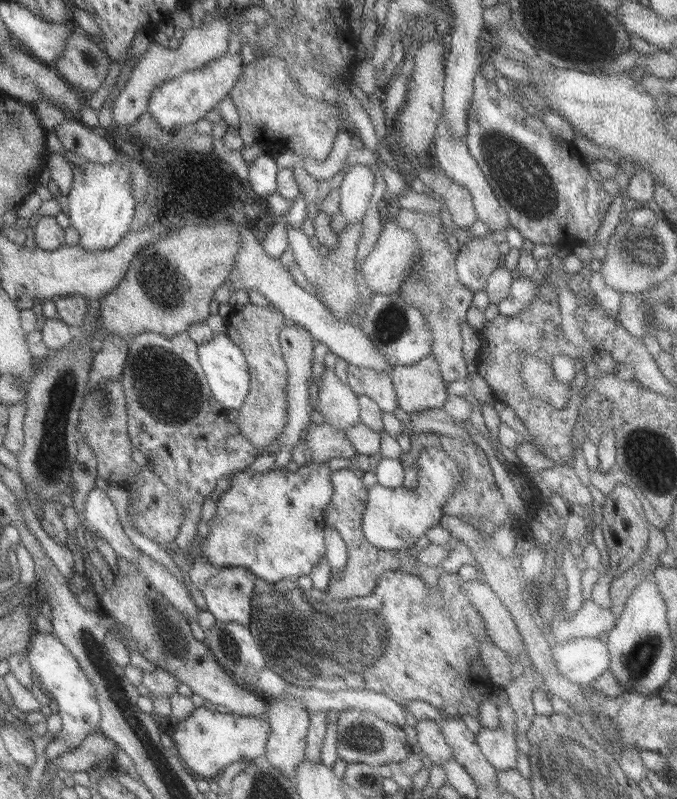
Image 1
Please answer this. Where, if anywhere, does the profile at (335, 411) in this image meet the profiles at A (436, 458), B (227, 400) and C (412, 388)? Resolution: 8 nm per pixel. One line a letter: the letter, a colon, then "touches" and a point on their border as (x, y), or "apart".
A: apart
B: apart
C: apart

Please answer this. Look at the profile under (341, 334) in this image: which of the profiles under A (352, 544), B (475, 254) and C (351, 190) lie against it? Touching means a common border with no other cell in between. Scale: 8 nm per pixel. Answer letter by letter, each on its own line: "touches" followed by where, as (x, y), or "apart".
A: apart
B: apart
C: apart

